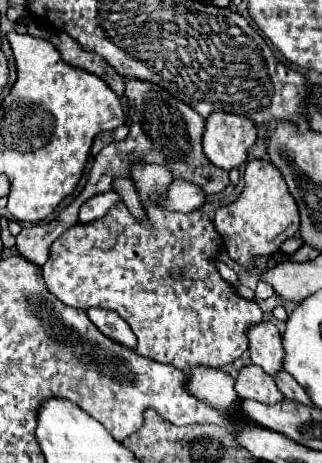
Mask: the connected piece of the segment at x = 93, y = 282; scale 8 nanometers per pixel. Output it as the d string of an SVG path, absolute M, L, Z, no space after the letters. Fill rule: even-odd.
M141 162L135 164L129 174L139 194L141 208L145 210L145 218L135 218L125 202L119 202L109 208L103 218L69 228L63 236L59 236L59 240L55 240L55 244L51 244L49 260L43 266L43 280L49 292L73 308L87 310L101 306L115 310L137 336L135 352L141 356L173 364L179 370L189 370L193 366L221 368L231 364L249 348L247 332L261 322L263 312L257 302L243 300L235 292L235 286L225 282L215 268L219 250L225 246L223 236L215 232L213 220L203 210L183 214L159 206L159 200L167 196L167 188L173 182L167 168Z

